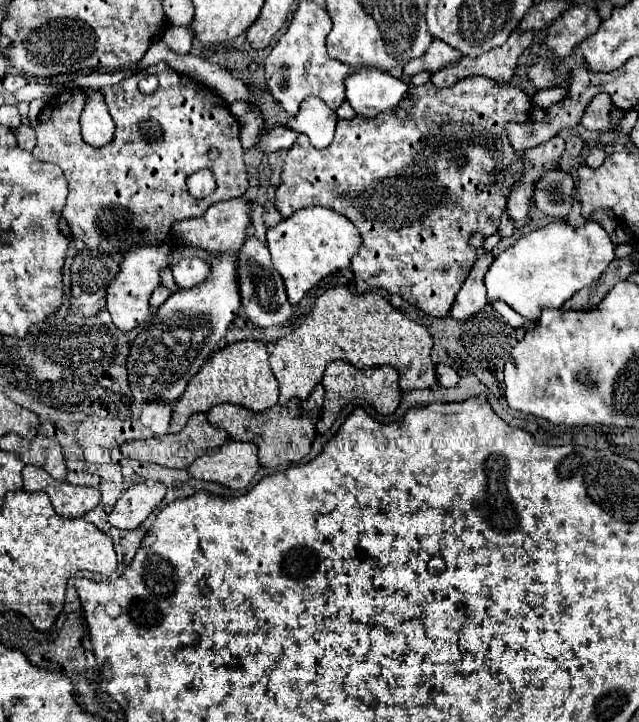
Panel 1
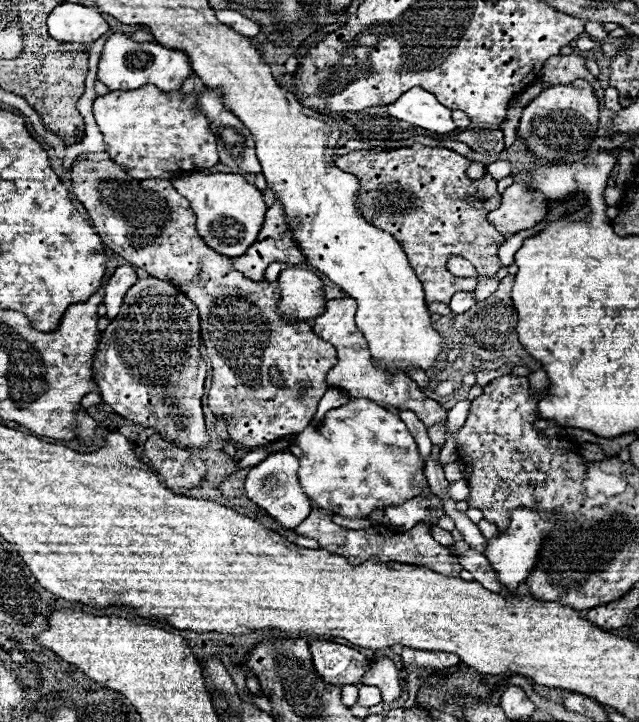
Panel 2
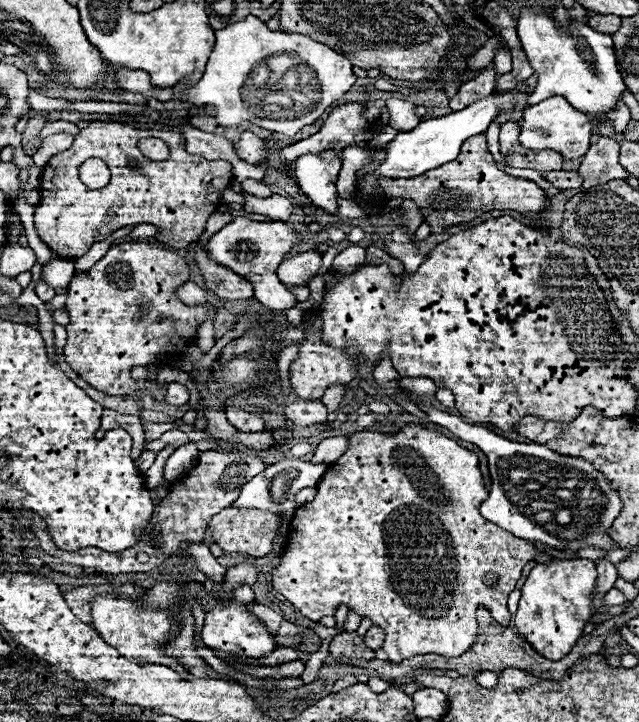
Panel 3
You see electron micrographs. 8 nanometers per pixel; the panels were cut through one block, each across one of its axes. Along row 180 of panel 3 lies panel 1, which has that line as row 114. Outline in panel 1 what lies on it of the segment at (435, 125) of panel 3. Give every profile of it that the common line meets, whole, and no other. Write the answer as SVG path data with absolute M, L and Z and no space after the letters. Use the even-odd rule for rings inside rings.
M376 68L356 70L346 78L346 100L360 116L378 116L388 108L396 108L408 86Z

